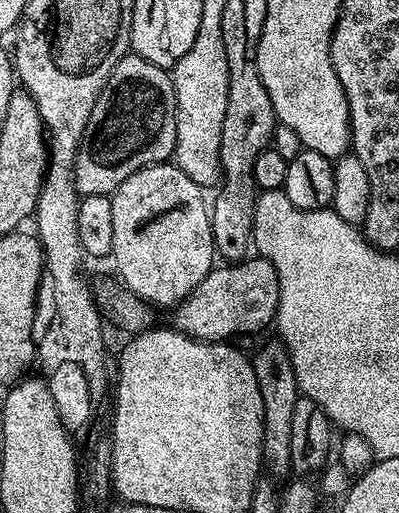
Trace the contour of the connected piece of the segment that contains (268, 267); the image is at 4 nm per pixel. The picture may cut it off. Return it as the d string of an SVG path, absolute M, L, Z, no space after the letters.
M249 257L244 261L233 261L228 265L214 266L213 270L207 273L207 277L203 277L203 281L195 285L191 294L177 304L172 312L172 315L174 314L172 326L182 331L184 335L190 335L192 339L202 339L205 343L224 343L239 334L256 336L268 323L270 326L276 320L278 305L279 281L273 262L270 259Z

